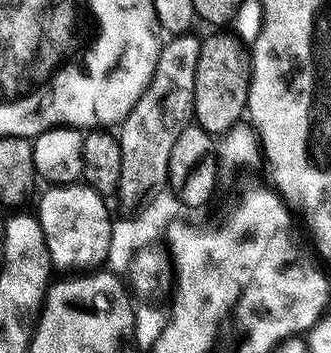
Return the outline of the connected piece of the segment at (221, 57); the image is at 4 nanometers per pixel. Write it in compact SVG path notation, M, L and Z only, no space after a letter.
M227 30L212 31L212 36L203 36L199 41L199 53L197 54L197 74L195 75L195 91L193 93L193 104L195 100L195 112L193 108L193 120L199 127L212 134L226 134L229 129L234 128L236 124L244 119L247 112L247 99L249 98L249 86L251 85L251 54L248 45L239 39L235 34Z

